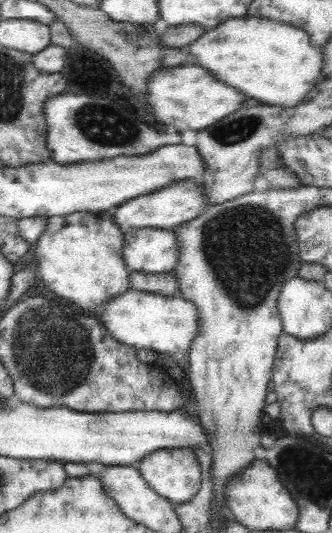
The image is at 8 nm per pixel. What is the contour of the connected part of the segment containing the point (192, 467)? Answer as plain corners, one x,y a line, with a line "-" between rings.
155,449
137,464
141,478
163,498
175,505
190,501
199,490
202,472
197,455
192,449

